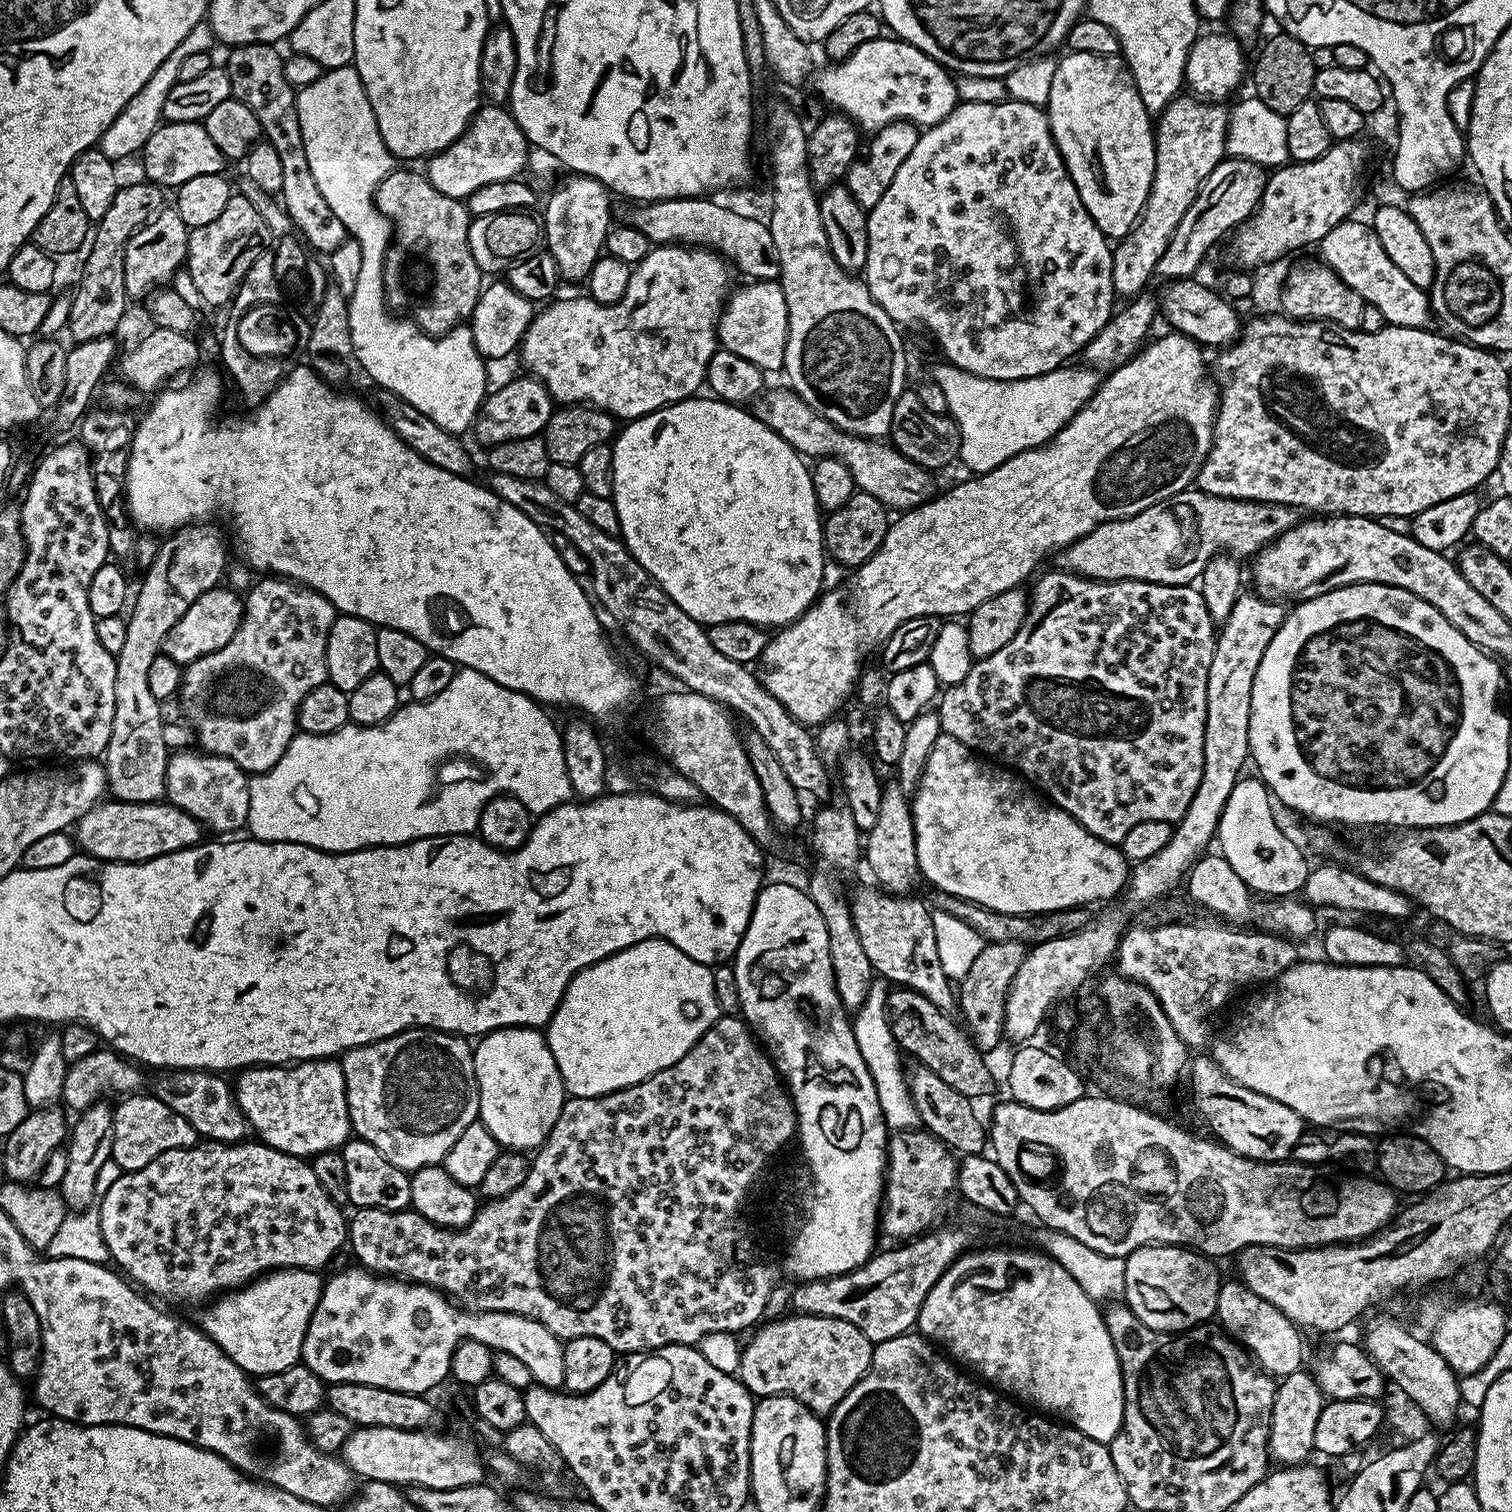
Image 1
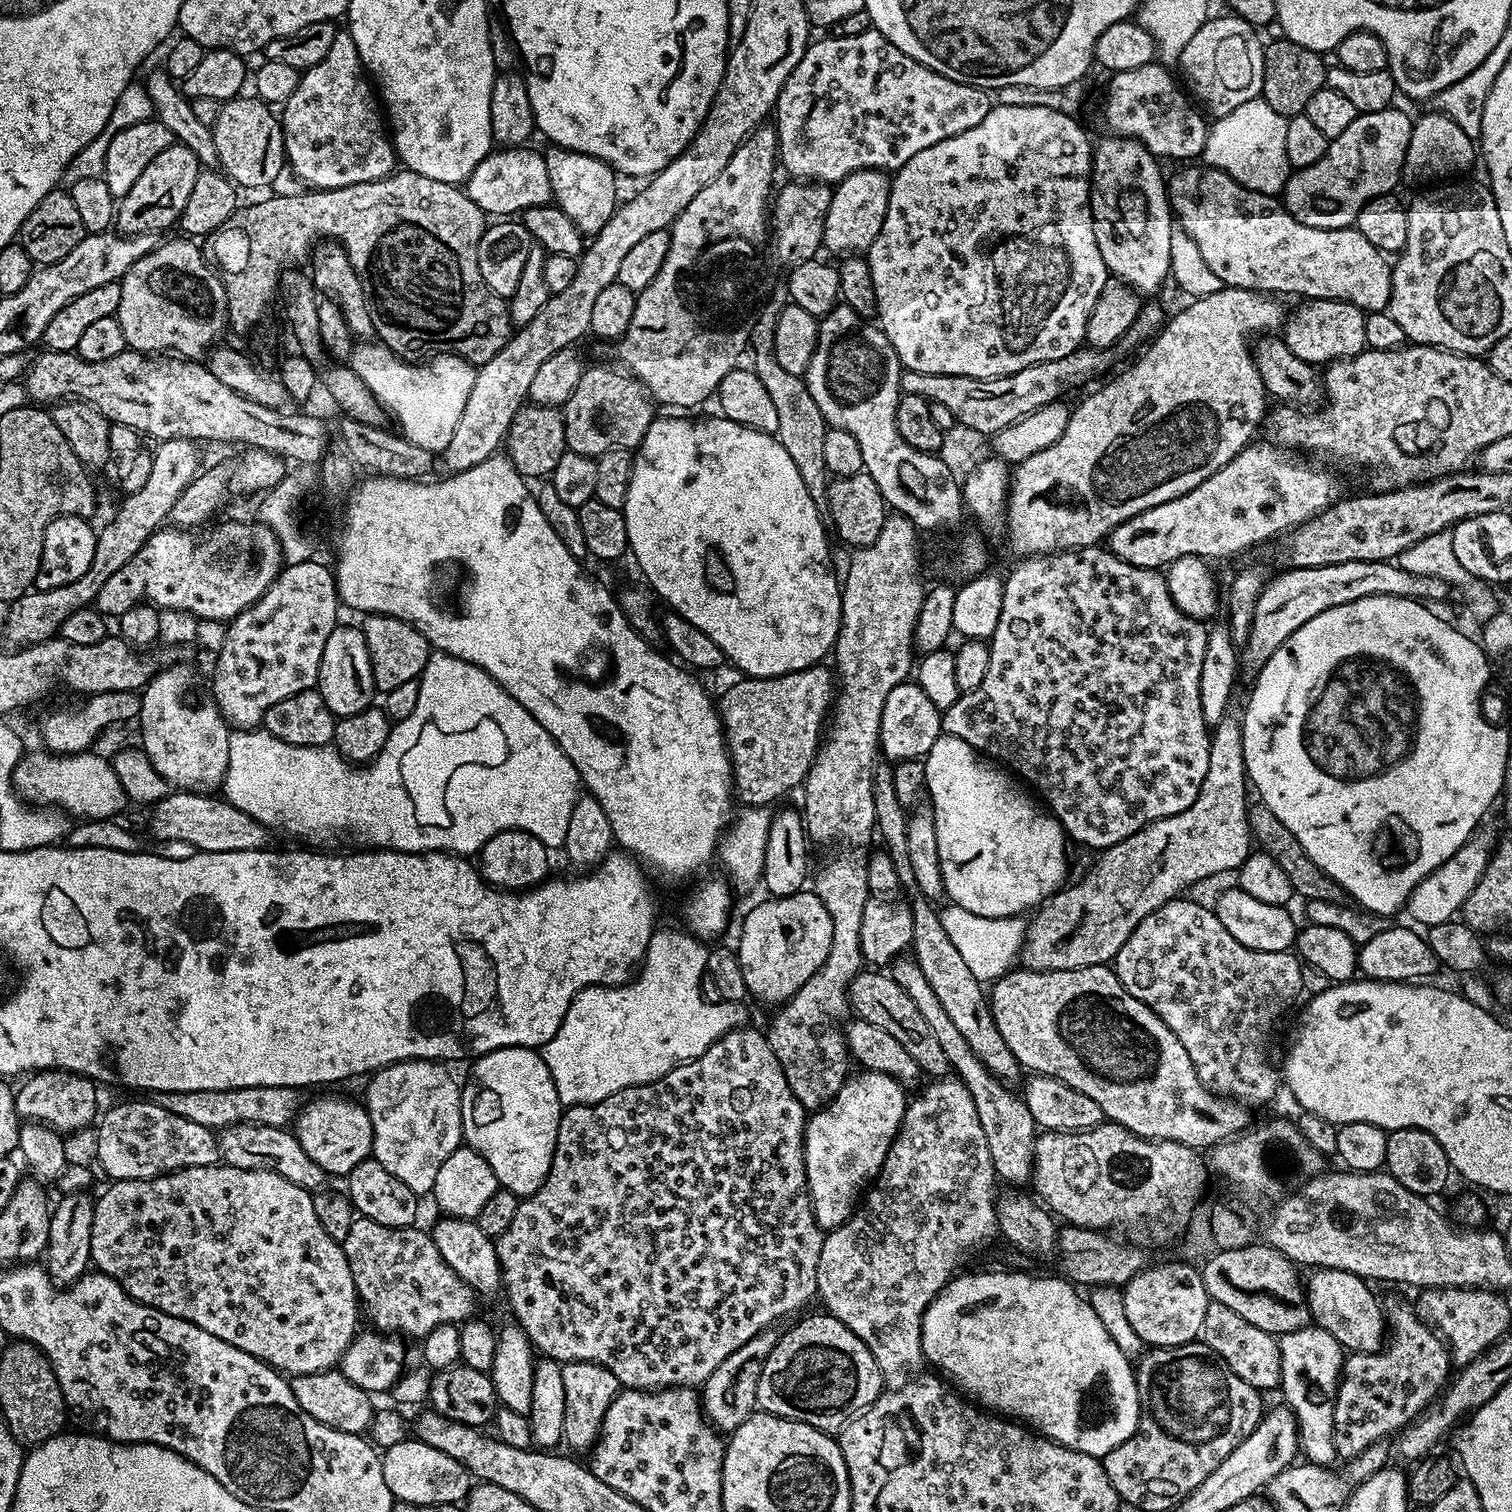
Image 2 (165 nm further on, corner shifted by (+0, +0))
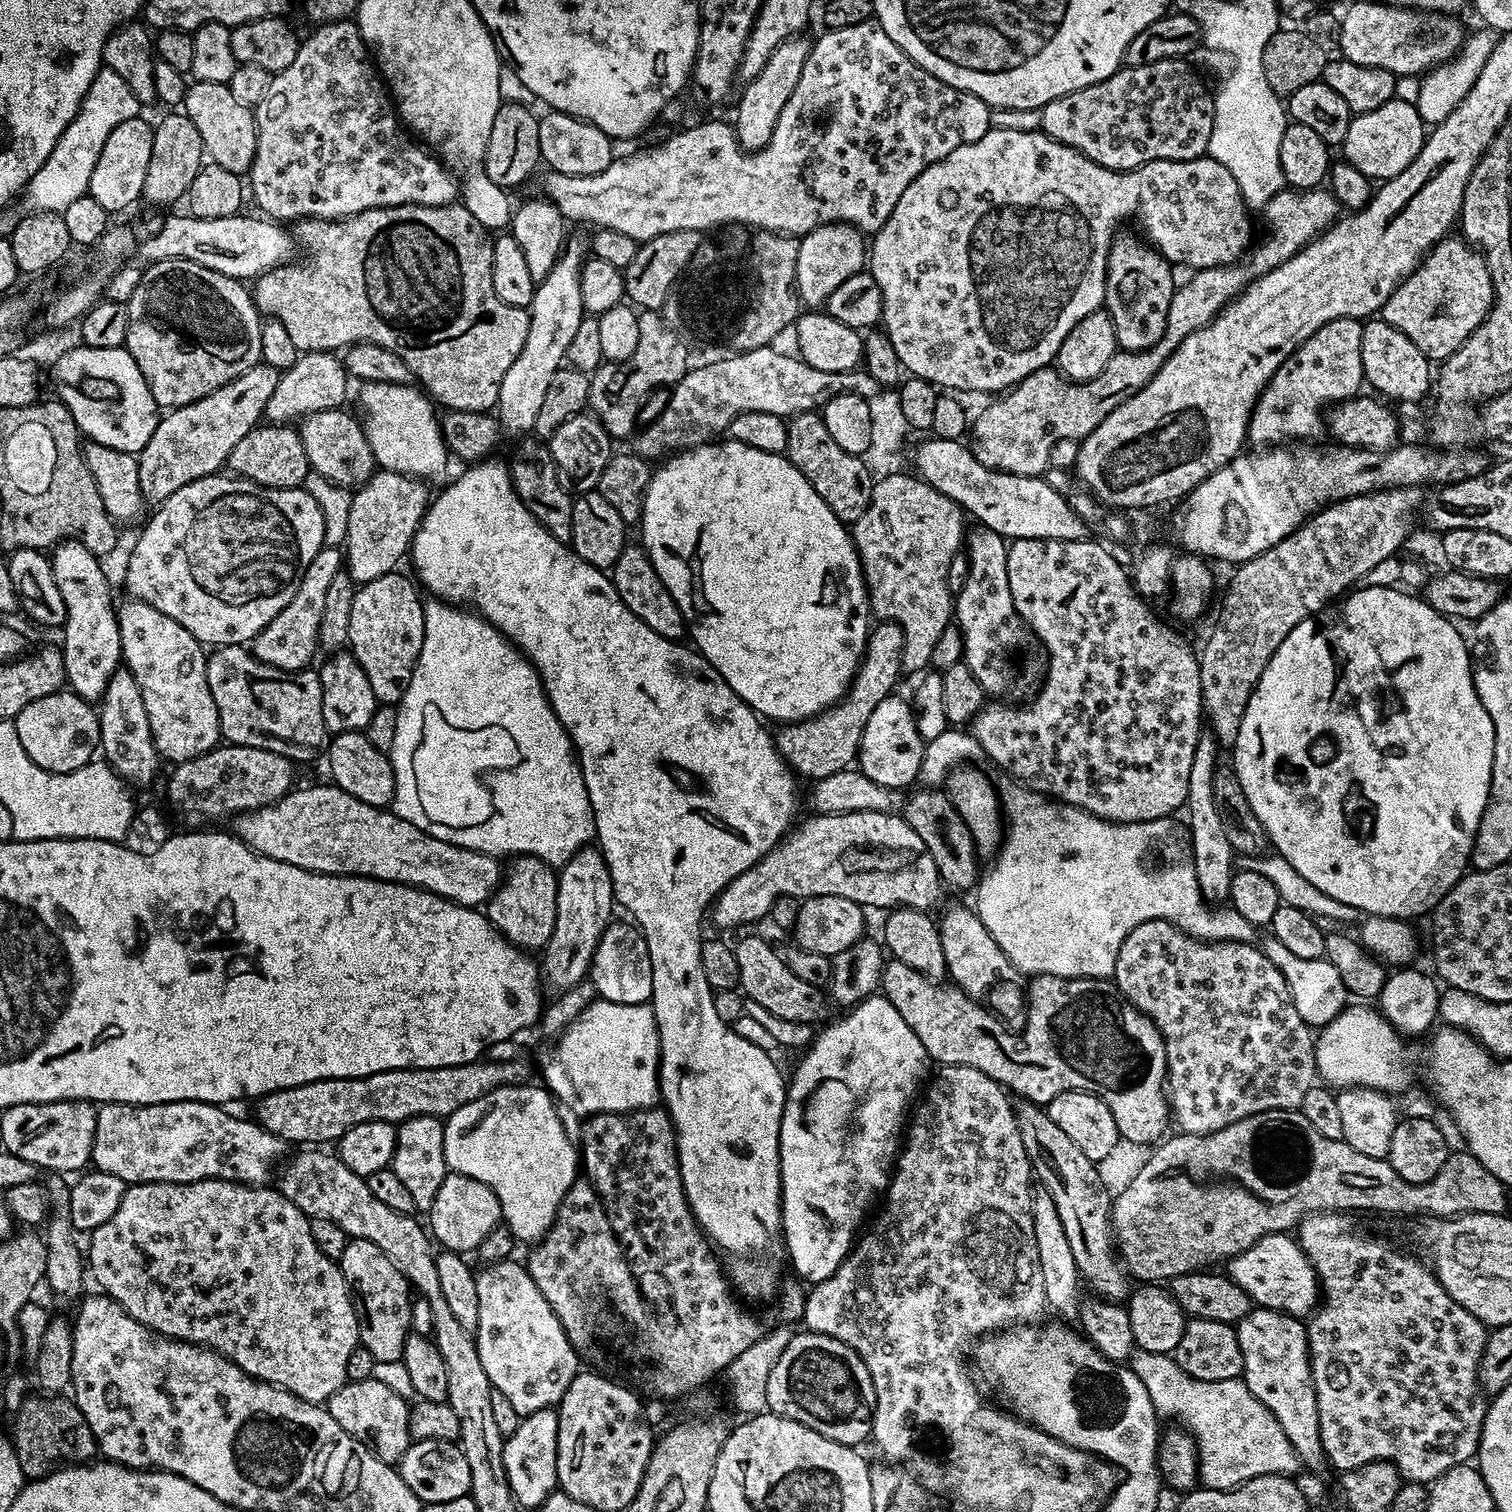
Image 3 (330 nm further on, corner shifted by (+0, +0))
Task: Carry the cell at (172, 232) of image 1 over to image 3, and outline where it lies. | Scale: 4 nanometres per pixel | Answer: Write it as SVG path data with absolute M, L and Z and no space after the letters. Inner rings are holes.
M158 260L149 263L147 267L141 271L138 286L134 286L134 294L127 302L128 333L126 334L124 342L126 349L133 356L134 362L138 364L138 369L140 369L145 376L154 402L161 409L171 410L173 408L186 406L190 402L194 402L198 398L202 398L222 386L226 386L226 382L238 378L238 374L246 374L246 370L250 370L254 365L261 363L260 351L262 350L262 334L260 333L260 329L262 327L262 313L260 309L256 307L253 293L249 291L249 289L247 292L244 288L247 287L232 276L218 274L206 266L198 266L198 262L190 262L189 260Z

